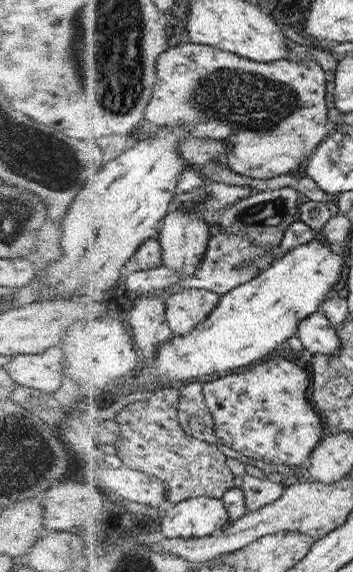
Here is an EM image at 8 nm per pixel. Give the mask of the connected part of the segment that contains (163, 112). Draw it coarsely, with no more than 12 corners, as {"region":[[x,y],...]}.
{"region":[[164,52],[147,125],[231,144],[254,179],[332,133],[316,60]]}

